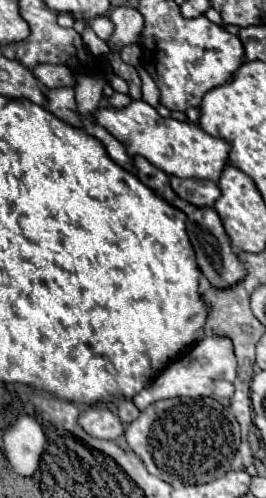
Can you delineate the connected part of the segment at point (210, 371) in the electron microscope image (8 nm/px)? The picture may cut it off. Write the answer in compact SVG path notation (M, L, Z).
M200 337L196 345L190 347L180 359L172 361L166 369L162 369L156 379L144 387L140 393L132 397L132 403L142 411L150 403L168 399L168 397L206 397L216 395L226 401L234 391L236 379L236 357L232 351L232 341L226 337Z

